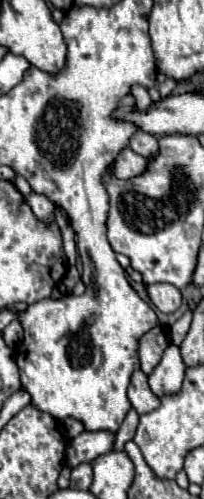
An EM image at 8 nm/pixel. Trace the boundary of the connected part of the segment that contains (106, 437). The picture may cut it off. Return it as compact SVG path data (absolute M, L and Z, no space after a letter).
M96 431L96 433L80 433L72 439L66 447L66 465L76 467L80 463L92 463L98 455L110 453L114 443L114 433L110 431Z

